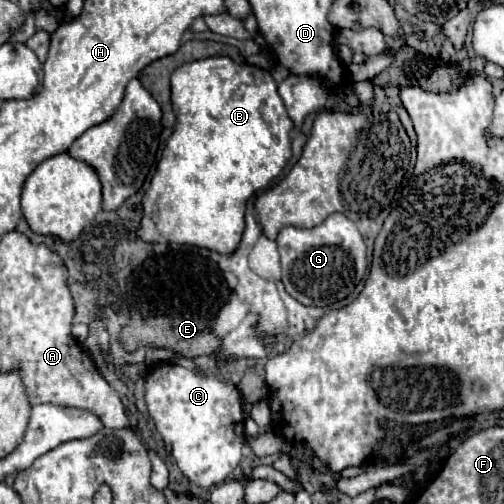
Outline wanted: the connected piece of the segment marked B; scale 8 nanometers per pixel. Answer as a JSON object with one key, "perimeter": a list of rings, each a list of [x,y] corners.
{"perimeter":[[[226,56],[188,62],[174,70],[170,84],[176,128],[162,152],[150,188],[142,198],[144,212],[138,236],[152,244],[166,238],[170,244],[188,244],[218,254],[232,254],[244,232],[244,210],[248,198],[256,190],[266,188],[270,180],[284,170],[292,156],[290,130],[294,128],[294,122],[278,96],[270,72],[262,72],[250,64],[238,64]]]}

